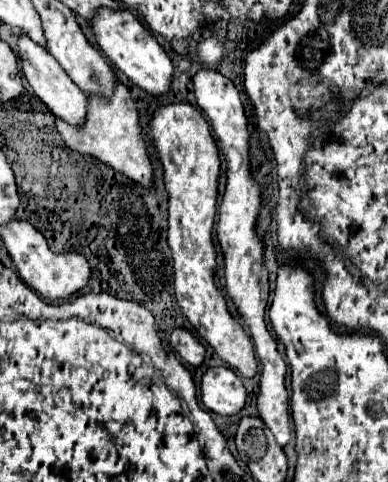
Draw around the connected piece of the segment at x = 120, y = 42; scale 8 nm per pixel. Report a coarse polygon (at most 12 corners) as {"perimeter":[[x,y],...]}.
{"perimeter":[[126,11],[90,23],[104,55],[140,89],[172,87],[172,61]]}

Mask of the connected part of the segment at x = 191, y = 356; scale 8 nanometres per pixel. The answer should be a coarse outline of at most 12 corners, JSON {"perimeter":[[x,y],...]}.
{"perimeter":[[174,329],[170,345],[192,367],[206,349],[190,331]]}

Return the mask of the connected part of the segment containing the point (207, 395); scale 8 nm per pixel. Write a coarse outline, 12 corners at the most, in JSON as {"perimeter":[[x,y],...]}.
{"perimeter":[[228,367],[202,377],[202,403],[216,415],[242,411],[246,389]]}

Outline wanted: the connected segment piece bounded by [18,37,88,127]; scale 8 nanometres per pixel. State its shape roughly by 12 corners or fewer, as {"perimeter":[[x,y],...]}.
{"perimeter":[[20,37],[20,63],[50,113],[82,127],[88,95],[58,61]]}

